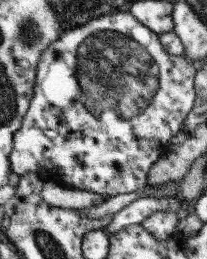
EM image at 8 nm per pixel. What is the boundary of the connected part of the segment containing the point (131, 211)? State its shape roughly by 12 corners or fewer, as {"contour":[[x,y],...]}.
{"contour":[[136,198],[111,216],[104,233],[112,236],[140,224],[158,210],[176,213],[182,200]]}

